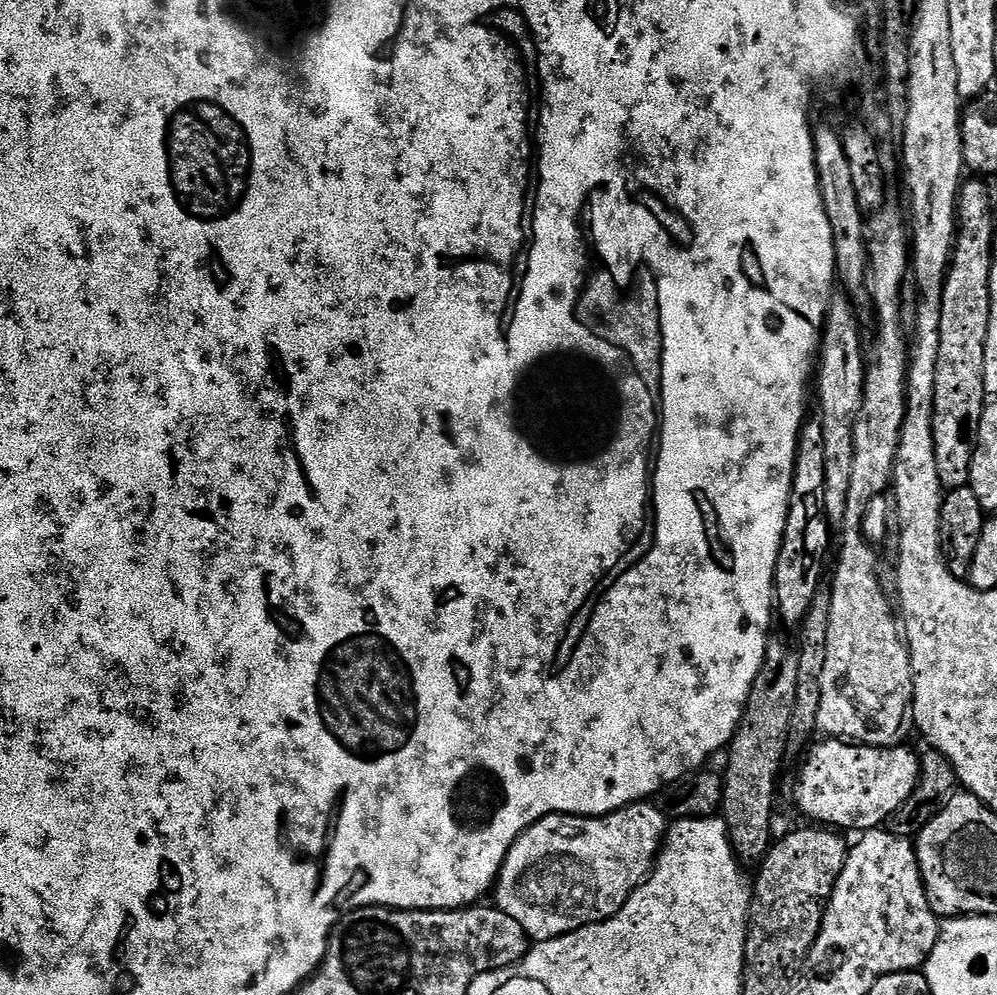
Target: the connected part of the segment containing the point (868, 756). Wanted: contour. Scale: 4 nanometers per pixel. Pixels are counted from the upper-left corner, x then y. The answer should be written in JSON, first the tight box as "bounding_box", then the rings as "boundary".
{"bounding_box":[792,738,920,832],"boundary":[[[839,738],[821,741],[807,749],[808,757],[792,788],[797,806],[812,819],[809,821],[836,830],[865,832],[885,825],[916,789],[920,780],[920,758],[916,750],[908,748],[909,745],[874,747]]]}

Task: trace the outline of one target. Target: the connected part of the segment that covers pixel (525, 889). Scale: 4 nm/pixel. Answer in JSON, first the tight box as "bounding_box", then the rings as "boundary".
{"bounding_box":[494,802,669,942],"boundary":[[[652,802],[627,804],[625,808],[619,808],[616,812],[610,812],[605,816],[568,816],[564,812],[553,812],[550,816],[543,816],[542,819],[535,820],[533,824],[529,825],[510,846],[494,885],[495,907],[502,909],[506,914],[510,914],[510,918],[514,918],[514,922],[518,922],[518,926],[522,926],[522,930],[526,930],[528,937],[536,942],[552,940],[555,936],[565,936],[568,932],[584,928],[587,924],[599,924],[602,920],[608,920],[614,914],[618,914],[618,910],[622,910],[622,906],[630,898],[632,891],[643,880],[648,879],[648,874],[652,871],[657,856],[660,855],[660,849],[669,827],[669,817]]]}

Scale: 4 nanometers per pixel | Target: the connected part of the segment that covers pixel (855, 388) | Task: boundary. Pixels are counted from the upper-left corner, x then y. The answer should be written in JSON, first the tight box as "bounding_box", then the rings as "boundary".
{"bounding_box":[814,295,866,521],"boundary":[[[833,295],[824,315],[824,331],[820,333],[818,371],[814,376],[814,392],[820,395],[818,419],[824,430],[826,450],[826,514],[829,521],[843,521],[850,494],[850,474],[854,474],[854,426],[864,397],[866,344],[860,341],[857,313],[847,295]]]}

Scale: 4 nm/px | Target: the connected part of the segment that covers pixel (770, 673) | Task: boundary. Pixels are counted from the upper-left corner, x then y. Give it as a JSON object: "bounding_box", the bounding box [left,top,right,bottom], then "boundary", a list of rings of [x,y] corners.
{"bounding_box":[722,639,798,861],"boundary":[[[769,639],[766,646],[766,658],[758,670],[758,678],[754,678],[754,686],[750,690],[750,698],[744,707],[744,713],[732,743],[726,749],[728,769],[723,769],[724,803],[722,819],[728,827],[728,837],[732,839],[732,848],[741,861],[763,860],[768,849],[774,843],[772,836],[772,811],[776,808],[776,779],[780,776],[780,767],[784,764],[784,756],[788,752],[788,731],[792,729],[794,702],[798,698],[798,652],[784,640]]]}

